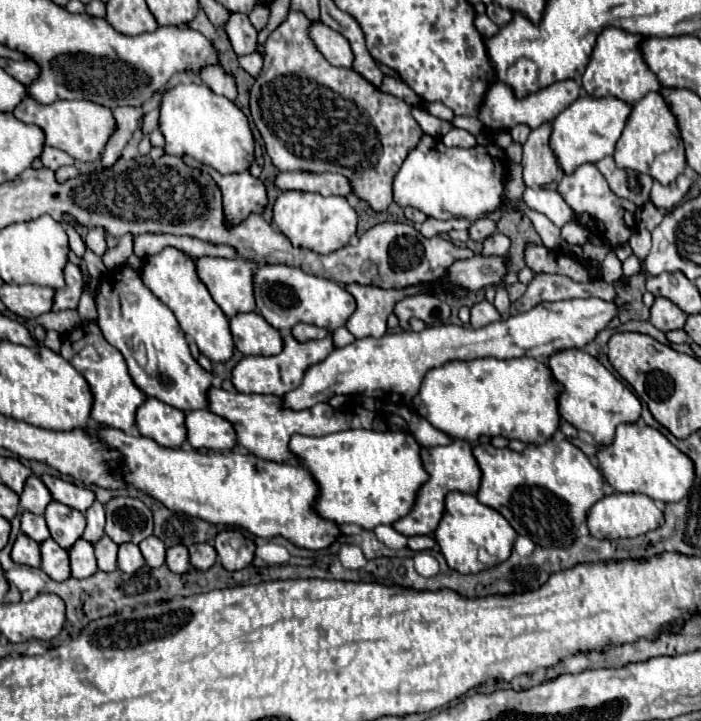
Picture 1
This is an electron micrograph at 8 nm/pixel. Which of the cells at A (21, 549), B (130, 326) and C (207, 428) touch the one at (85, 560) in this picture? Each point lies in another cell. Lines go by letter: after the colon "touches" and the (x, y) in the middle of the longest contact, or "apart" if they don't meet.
A: apart
B: apart
C: apart

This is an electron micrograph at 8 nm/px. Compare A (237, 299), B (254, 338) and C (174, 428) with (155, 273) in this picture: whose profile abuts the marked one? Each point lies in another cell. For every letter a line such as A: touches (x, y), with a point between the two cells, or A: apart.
A: touches (208, 290)
B: touches (230, 333)
C: apart

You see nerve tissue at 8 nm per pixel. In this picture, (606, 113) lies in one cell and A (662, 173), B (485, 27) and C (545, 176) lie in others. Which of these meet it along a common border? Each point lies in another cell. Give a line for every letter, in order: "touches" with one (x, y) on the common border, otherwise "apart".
A: touches (622, 130)
B: apart
C: touches (552, 150)

